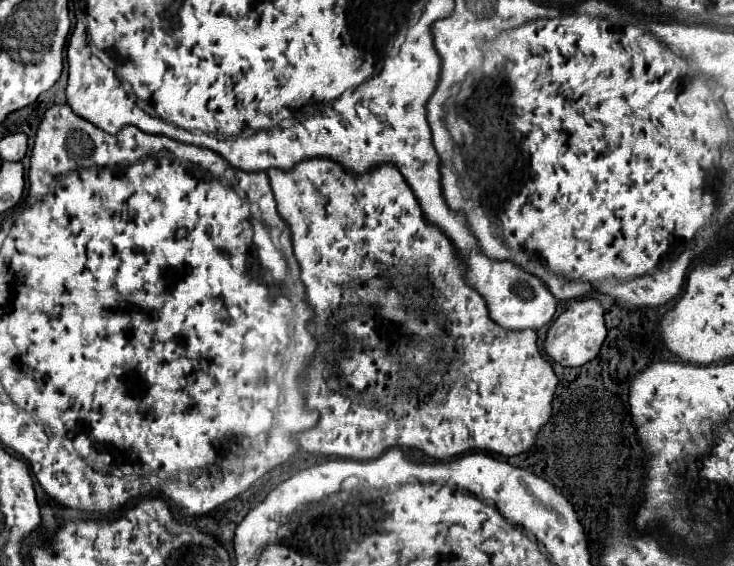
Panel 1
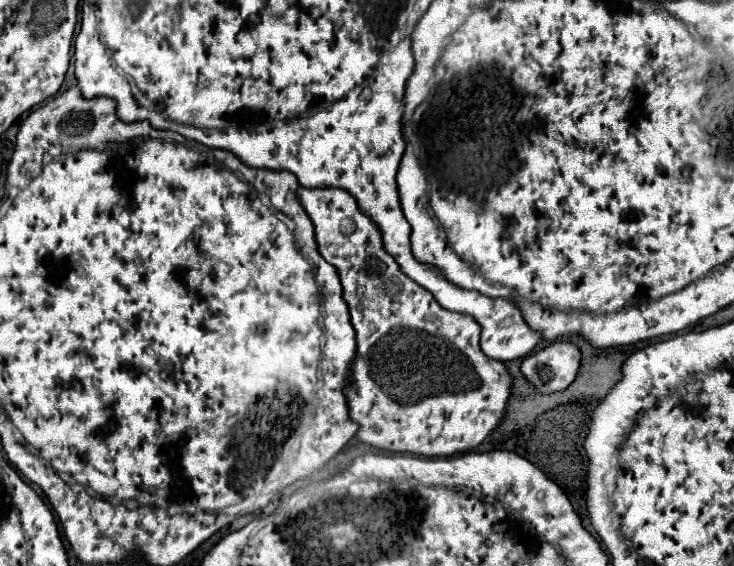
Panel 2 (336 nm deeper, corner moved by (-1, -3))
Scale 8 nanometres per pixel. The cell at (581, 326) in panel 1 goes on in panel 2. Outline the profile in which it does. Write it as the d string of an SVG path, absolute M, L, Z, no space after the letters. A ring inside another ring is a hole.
M554 341L548 347L524 357L520 371L540 393L564 391L576 377L580 351L568 341Z

